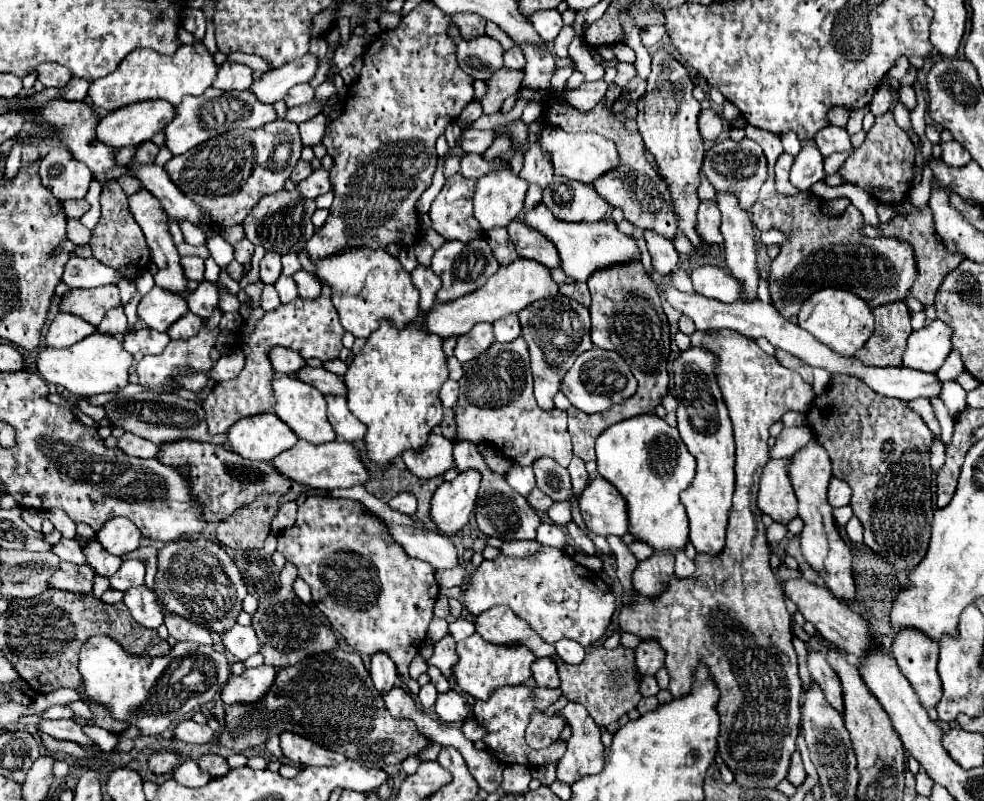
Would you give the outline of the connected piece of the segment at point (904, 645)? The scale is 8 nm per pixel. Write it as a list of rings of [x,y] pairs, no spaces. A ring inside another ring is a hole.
[[[904,629],[894,637],[892,655],[916,691],[922,707],[936,707],[942,697],[940,677],[936,673],[938,645],[916,629]]]

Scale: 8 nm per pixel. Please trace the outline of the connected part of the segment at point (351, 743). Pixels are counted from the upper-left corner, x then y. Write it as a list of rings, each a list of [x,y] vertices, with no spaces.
[[[342,647],[330,653],[314,653],[314,657],[298,661],[298,665],[278,669],[276,681],[262,701],[226,707],[226,723],[218,735],[218,743],[232,753],[242,753],[248,747],[264,745],[272,735],[280,735],[282,731],[308,737],[372,769],[402,763],[408,755],[418,755],[428,745],[428,739],[418,733],[414,721],[394,719],[388,713],[360,655]]]

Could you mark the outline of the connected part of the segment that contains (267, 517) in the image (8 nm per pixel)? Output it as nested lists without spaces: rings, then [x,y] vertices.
[[[282,493],[258,497],[258,501],[236,509],[228,519],[218,523],[216,539],[232,551],[256,551],[262,549],[264,539],[270,533],[270,521],[278,511]]]

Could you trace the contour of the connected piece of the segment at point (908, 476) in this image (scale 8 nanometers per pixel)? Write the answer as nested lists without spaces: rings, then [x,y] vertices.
[[[832,375],[834,383],[812,403],[808,411],[808,427],[832,459],[832,475],[846,481],[852,489],[850,507],[854,515],[864,525],[864,543],[882,555],[898,573],[912,571],[922,557],[926,555],[930,541],[930,523],[932,523],[932,469],[930,469],[930,445],[932,431],[924,421],[908,409],[900,399],[882,397],[866,387],[862,381],[848,375]]]

